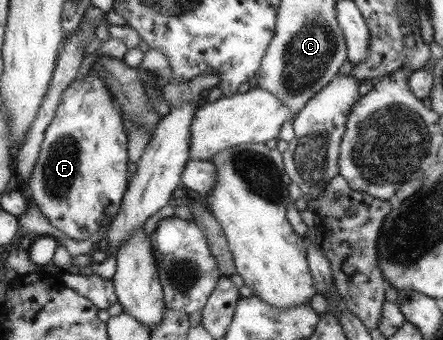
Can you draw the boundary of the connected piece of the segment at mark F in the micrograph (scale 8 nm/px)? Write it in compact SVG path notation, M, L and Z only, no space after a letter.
M90 69L86 76L72 81L61 92L53 118L43 132L39 154L33 164L31 176L27 180L28 196L33 199L33 203L51 226L71 240L85 241L88 244L95 239L95 233L99 228L109 225L109 222L113 221L118 214L129 180L126 168L127 135L123 131L118 109L105 83L100 80L95 70Z

